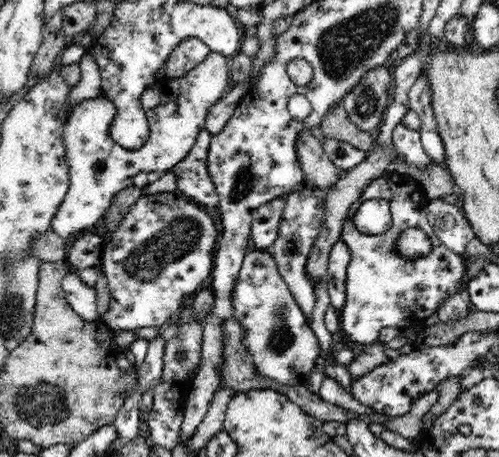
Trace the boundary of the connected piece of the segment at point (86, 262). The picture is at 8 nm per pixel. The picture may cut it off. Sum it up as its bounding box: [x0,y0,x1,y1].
[66,233,104,270]

